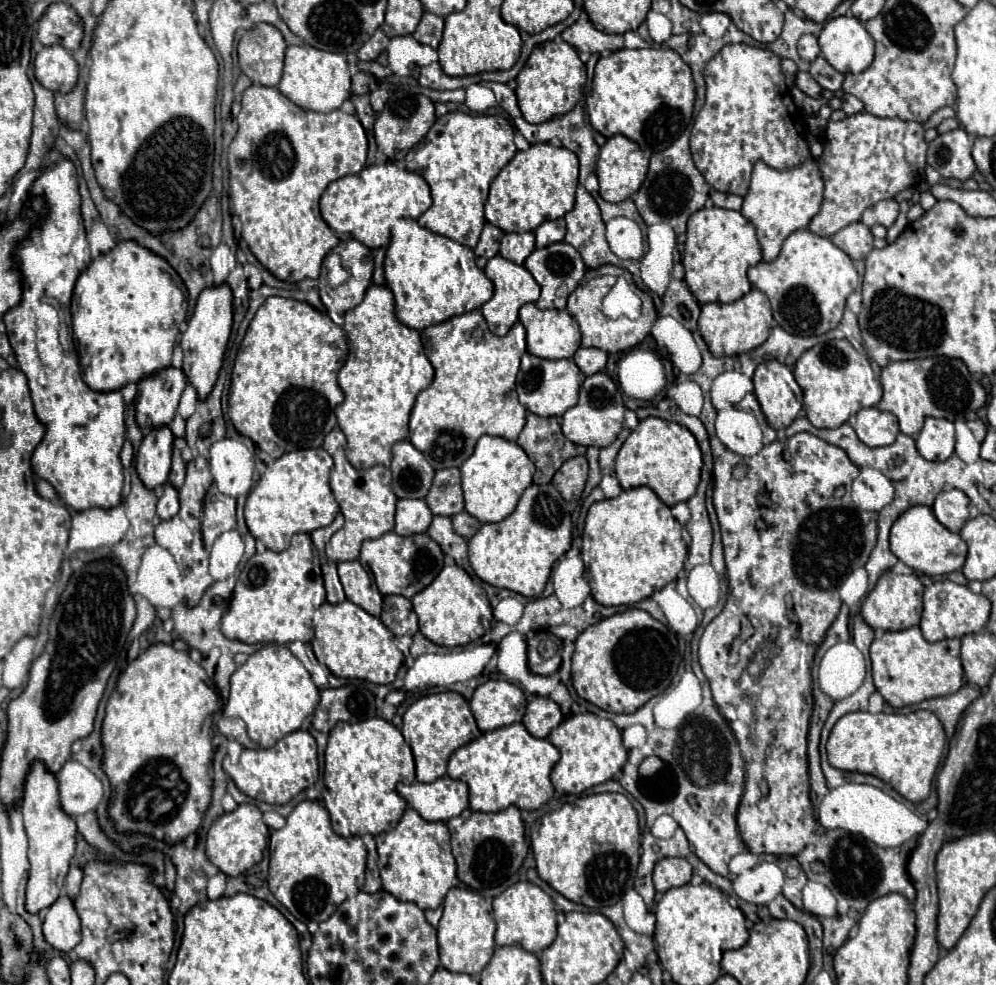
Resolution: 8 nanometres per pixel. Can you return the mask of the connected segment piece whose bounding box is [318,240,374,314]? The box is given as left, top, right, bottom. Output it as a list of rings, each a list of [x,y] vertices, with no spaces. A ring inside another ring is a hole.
[[[358,240],[340,242],[334,248],[334,252],[342,256],[342,266],[350,270],[350,278],[338,288],[330,288],[326,280],[328,270],[322,268],[322,274],[318,278],[318,292],[328,312],[346,314],[348,310],[356,308],[362,302],[368,286],[372,284],[374,258],[372,258],[370,248],[366,248]]]

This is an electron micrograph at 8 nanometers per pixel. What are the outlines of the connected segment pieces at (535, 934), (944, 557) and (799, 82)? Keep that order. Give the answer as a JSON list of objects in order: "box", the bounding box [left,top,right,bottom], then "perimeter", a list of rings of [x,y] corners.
[{"box":[492,882,556,954],"perimeter":[[[516,882],[508,890],[504,890],[500,896],[494,898],[492,914],[496,922],[496,944],[498,946],[512,946],[518,944],[524,950],[538,954],[544,948],[548,948],[556,938],[556,910],[552,898],[540,890],[532,882]]]},{"box":[890,504,968,576],"perimeter":[[[918,504],[902,512],[900,518],[894,522],[890,530],[890,550],[914,572],[922,572],[928,576],[942,576],[962,568],[968,548],[966,542],[960,538],[960,534],[950,532],[936,520],[932,508]]]},{"box":[796,72,820,98],"perimeter":[[[798,72],[796,74],[796,86],[804,92],[804,94],[808,94],[808,96],[812,96],[812,98],[818,98],[820,96],[820,86],[818,86],[818,82],[808,74],[808,72]]]}]

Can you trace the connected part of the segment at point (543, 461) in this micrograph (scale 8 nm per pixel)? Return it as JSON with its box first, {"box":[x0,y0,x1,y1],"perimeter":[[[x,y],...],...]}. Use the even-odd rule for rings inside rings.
{"box":[516,414,586,484],"perimeter":[[[536,414],[526,416],[526,426],[516,440],[530,460],[536,464],[534,484],[548,484],[554,472],[574,456],[586,454],[584,446],[570,442],[560,430],[560,418],[542,418]]]}

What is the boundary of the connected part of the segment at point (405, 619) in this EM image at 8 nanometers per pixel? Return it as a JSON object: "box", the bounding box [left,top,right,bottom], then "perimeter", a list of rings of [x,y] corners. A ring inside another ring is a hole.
{"box":[380,596,418,636],"perimeter":[[[386,596],[380,618],[396,636],[414,636],[418,632],[418,618],[412,610],[412,602],[404,596]]]}

